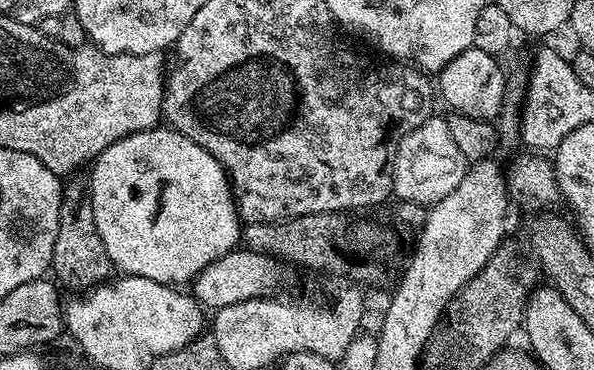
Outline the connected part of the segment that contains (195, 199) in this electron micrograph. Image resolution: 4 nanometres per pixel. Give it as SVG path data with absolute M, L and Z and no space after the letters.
M156 127L153 129L143 129L139 133L134 133L128 137L123 137L117 143L113 143L99 157L95 158L90 166L89 188L91 191L91 202L93 203L93 223L97 223L97 235L101 235L101 243L105 243L105 251L109 255L112 266L120 274L133 277L144 277L153 279L162 285L174 285L176 287L186 286L194 280L194 277L209 263L221 259L225 254L230 253L241 241L241 218L239 210L235 207L235 199L230 181L227 179L227 172L221 167L205 147L193 143L185 135L181 135L176 129L170 127Z

